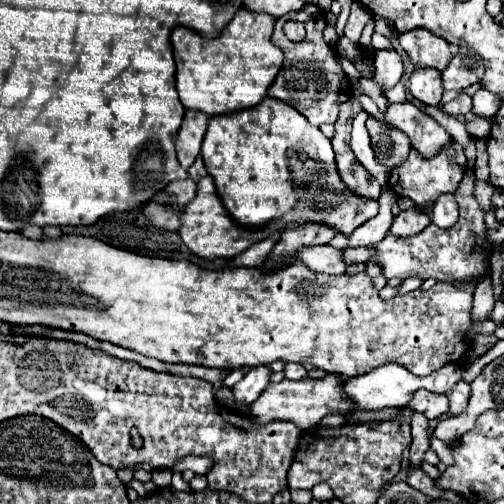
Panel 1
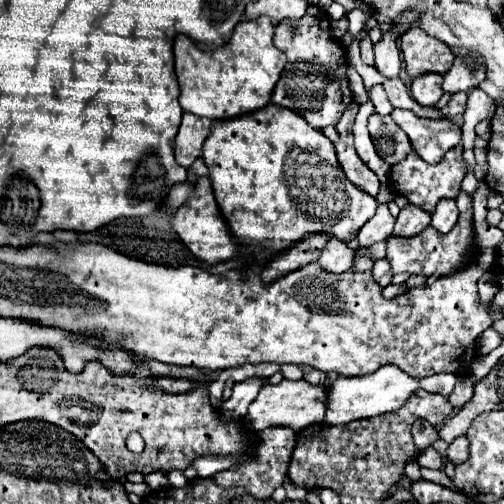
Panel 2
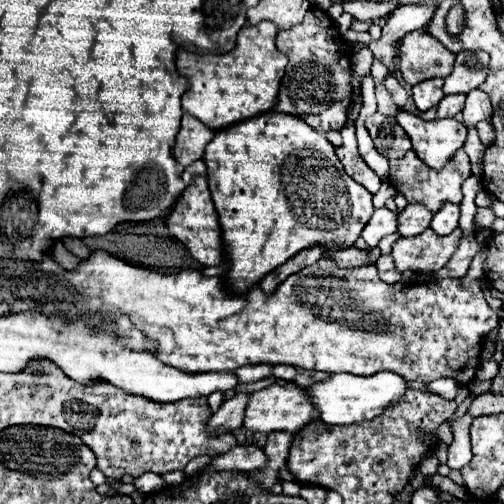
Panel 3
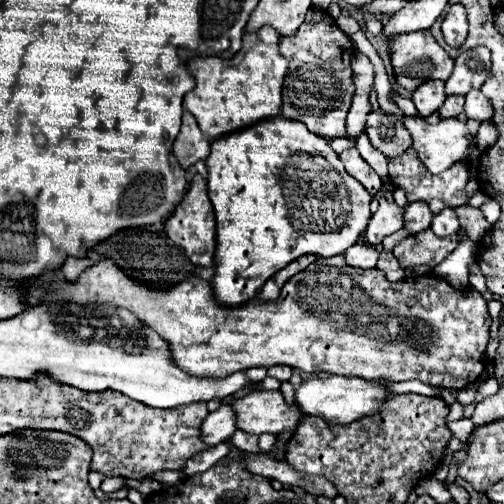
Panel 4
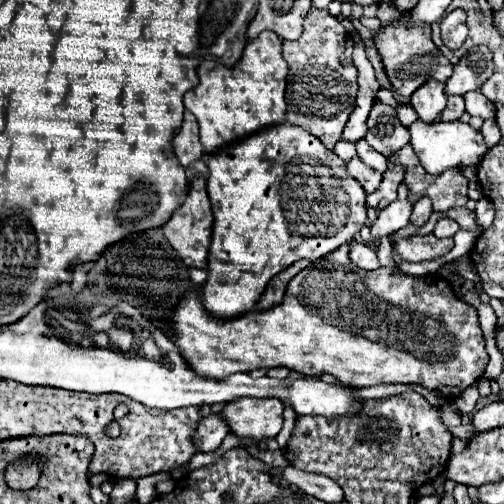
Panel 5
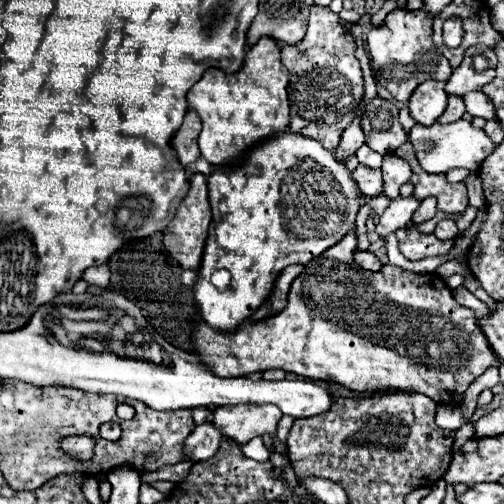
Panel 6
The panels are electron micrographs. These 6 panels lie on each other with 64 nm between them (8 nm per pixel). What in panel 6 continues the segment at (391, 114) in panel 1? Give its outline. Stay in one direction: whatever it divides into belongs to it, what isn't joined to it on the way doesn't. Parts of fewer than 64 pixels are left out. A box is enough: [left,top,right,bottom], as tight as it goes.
[410,120,496,174]

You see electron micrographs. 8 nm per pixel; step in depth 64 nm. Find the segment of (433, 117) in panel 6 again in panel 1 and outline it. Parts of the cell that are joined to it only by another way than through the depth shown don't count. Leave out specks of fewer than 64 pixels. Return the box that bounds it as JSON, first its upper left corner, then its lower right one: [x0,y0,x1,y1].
[410,68,442,106]

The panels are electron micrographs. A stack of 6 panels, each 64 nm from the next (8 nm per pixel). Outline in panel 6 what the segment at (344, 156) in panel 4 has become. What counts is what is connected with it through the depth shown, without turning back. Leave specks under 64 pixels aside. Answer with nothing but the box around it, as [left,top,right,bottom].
[352,166,382,196]

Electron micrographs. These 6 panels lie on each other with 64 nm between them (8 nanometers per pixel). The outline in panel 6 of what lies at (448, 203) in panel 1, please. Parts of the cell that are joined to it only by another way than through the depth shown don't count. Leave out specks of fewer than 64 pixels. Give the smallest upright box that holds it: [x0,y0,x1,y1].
[434,220,458,240]

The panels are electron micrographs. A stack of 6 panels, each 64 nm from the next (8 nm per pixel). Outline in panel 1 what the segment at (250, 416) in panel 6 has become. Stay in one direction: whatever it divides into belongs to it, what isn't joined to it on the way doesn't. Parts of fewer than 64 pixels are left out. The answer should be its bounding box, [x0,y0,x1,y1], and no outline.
[250,374,354,430]

